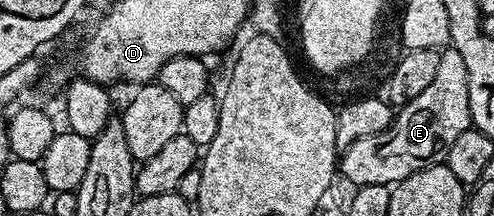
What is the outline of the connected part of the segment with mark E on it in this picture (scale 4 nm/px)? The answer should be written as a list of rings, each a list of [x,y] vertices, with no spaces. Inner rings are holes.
[[[447,48],[441,53],[441,64],[437,64],[433,84],[429,84],[421,96],[413,96],[413,100],[398,107],[388,130],[373,136],[361,136],[345,147],[338,159],[337,170],[355,188],[369,184],[394,187],[419,170],[440,165],[446,159],[453,140],[470,129],[469,80],[465,60],[461,60],[461,52]]]

